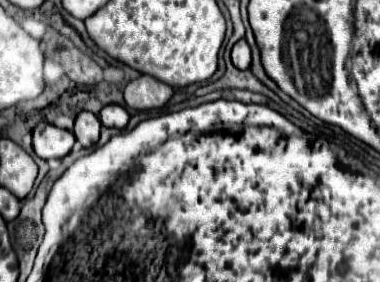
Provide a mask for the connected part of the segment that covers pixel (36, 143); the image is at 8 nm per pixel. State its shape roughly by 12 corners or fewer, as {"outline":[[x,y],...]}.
{"outline":[[49,122],[33,128],[39,158],[63,158],[75,144],[69,130]]}

